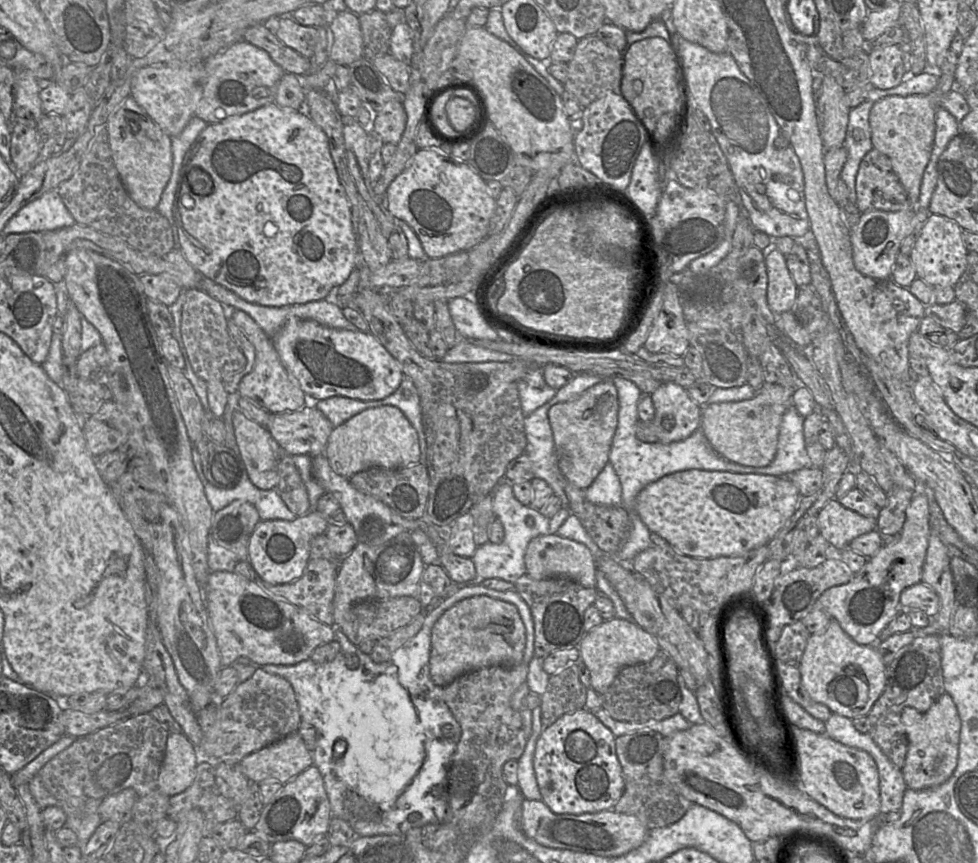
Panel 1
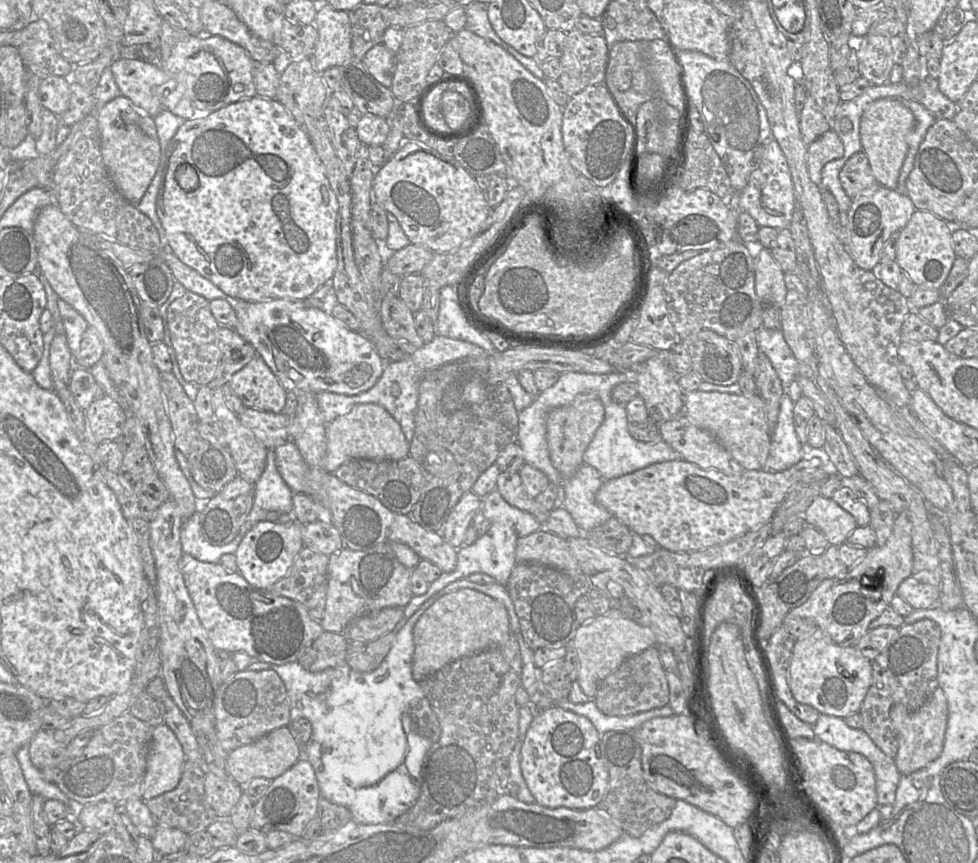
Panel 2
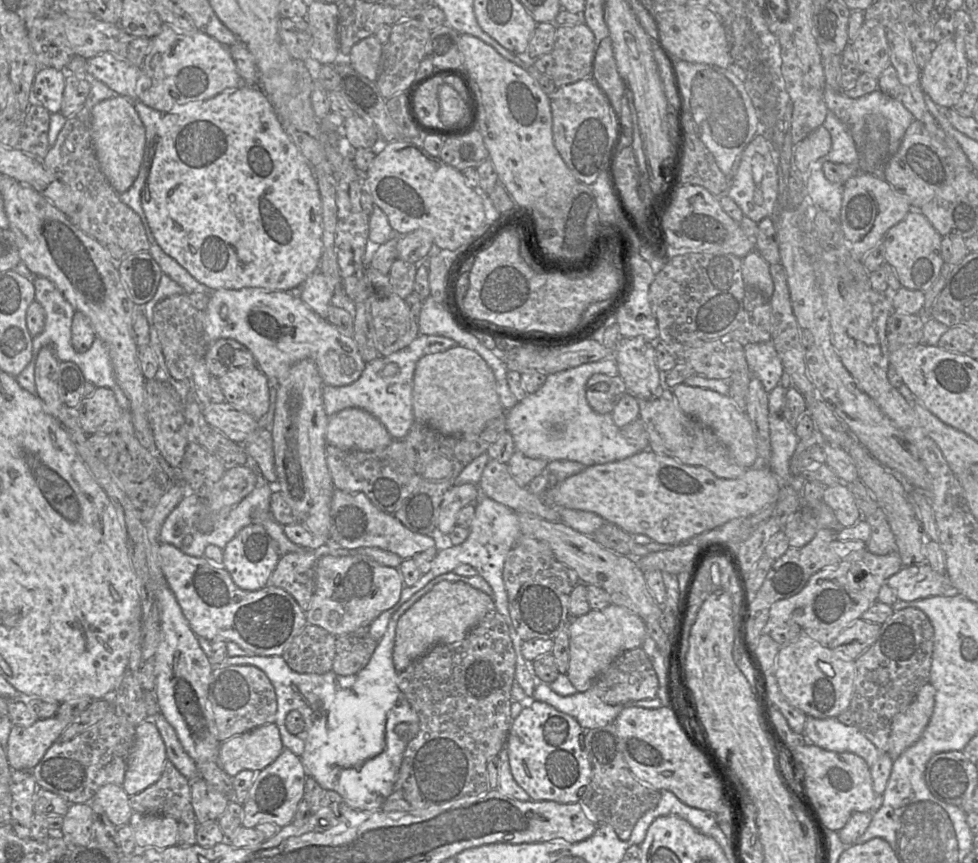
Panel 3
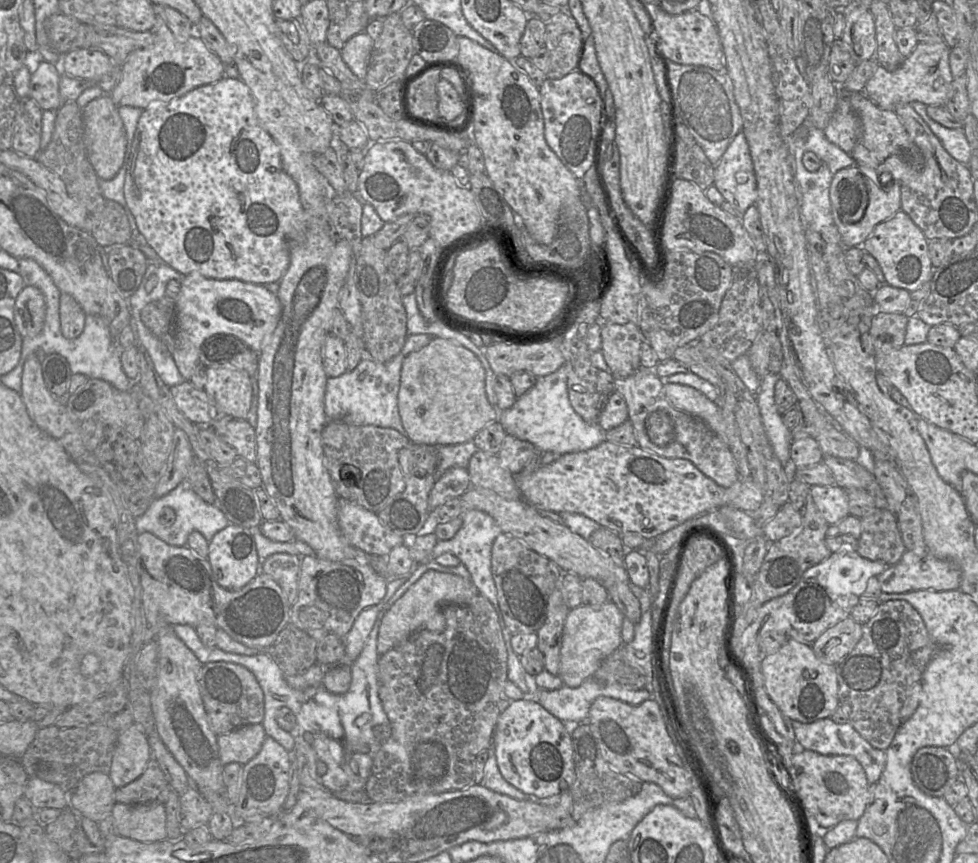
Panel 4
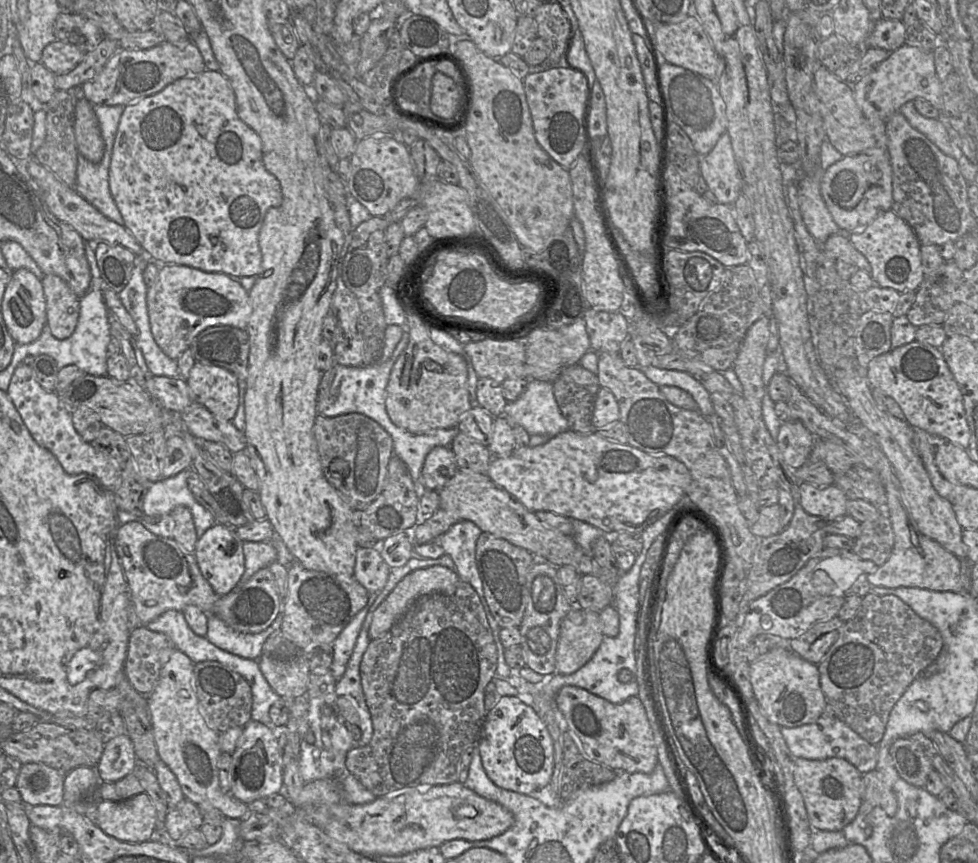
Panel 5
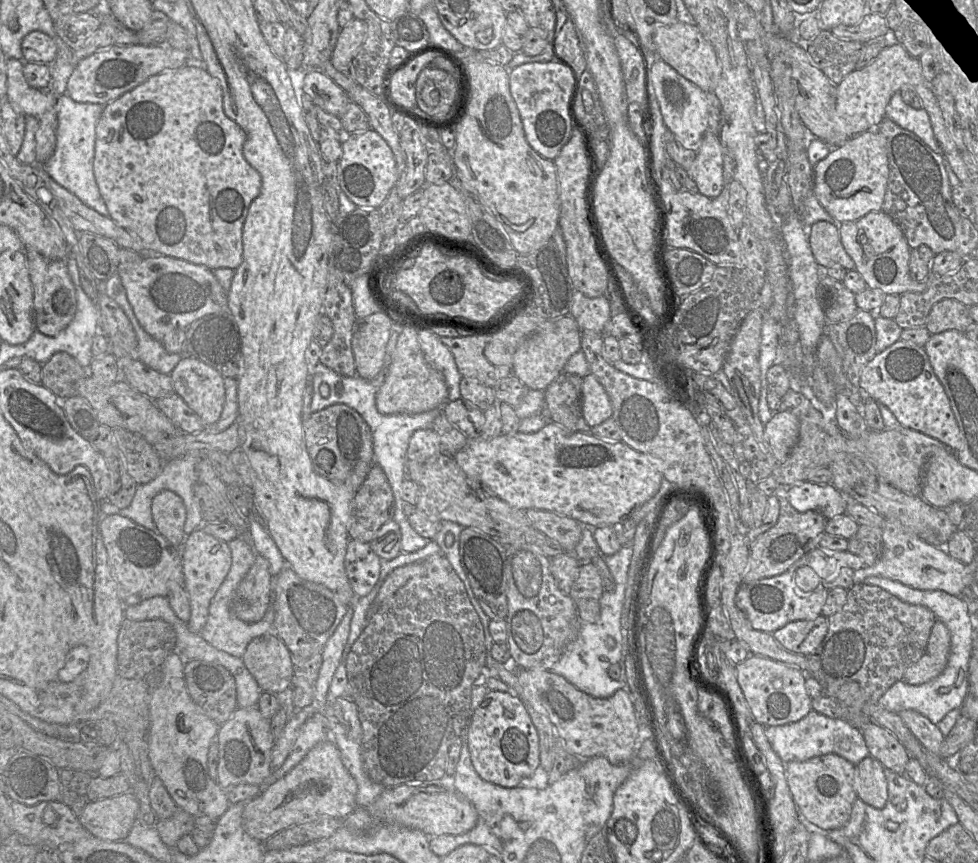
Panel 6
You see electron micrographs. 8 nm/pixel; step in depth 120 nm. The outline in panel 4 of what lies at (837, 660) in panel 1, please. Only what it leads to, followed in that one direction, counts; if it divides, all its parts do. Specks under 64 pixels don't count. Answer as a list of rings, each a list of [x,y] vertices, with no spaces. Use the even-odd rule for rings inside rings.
[[[789,639],[775,653],[762,658],[761,672],[767,694],[792,721],[810,723],[830,718],[839,707],[835,664],[818,659],[809,644]]]

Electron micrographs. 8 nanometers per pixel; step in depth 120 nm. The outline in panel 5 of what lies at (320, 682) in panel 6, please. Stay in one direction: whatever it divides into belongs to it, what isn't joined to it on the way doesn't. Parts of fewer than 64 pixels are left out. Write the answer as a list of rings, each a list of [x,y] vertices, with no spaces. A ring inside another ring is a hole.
[[[365,606],[360,610],[332,643],[333,661],[330,670],[337,680],[343,676],[346,670],[369,608],[370,606]]]

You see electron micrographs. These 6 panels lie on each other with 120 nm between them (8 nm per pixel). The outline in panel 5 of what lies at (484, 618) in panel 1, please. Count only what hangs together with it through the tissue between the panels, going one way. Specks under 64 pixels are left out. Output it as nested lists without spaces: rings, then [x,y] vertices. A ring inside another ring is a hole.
[[[441,565],[420,568],[409,573],[373,612],[369,629],[370,640],[379,638],[388,632],[419,597],[432,593],[453,594],[459,581],[460,577],[454,569]]]

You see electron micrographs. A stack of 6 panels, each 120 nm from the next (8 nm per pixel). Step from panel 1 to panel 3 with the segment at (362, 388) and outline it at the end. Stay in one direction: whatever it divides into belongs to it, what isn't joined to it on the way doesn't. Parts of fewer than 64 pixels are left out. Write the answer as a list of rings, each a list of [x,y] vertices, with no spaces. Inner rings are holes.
[[[257,288],[216,289],[209,292],[205,309],[205,338],[212,344],[220,338],[234,339],[245,345],[254,355],[259,367],[269,378],[271,386],[283,379],[289,369],[303,359],[311,359],[324,385],[345,386],[355,382],[363,373],[366,363],[362,359],[353,337],[340,333],[327,319],[307,306],[296,293],[268,291]]]

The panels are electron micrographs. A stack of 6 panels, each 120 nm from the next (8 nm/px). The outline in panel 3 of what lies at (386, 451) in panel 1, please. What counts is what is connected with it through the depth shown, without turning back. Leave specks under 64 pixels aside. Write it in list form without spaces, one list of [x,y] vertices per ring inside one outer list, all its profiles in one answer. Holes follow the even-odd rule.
[[[348,407],[329,417],[327,444],[340,449],[372,451],[387,446],[392,440],[386,427],[361,408]]]

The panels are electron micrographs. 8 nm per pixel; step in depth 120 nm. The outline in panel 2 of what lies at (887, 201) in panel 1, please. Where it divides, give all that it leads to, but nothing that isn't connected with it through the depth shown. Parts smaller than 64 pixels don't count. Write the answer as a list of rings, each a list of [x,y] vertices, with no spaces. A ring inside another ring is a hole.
[[[863,151],[853,155],[845,163],[840,171],[839,180],[851,199],[879,184],[872,173],[868,157]]]

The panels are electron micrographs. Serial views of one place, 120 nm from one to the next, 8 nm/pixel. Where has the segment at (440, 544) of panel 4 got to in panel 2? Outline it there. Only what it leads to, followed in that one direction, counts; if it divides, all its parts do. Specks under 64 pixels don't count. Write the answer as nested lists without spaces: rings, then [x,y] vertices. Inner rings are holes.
[[[494,490],[482,499],[482,507],[485,517],[490,522],[490,528],[484,535],[469,546],[457,549],[457,564],[452,572],[442,572],[441,576],[429,584],[426,592],[427,598],[438,593],[450,583],[458,579],[466,579],[473,573],[485,573],[493,577],[497,583],[506,586],[513,567],[517,563],[516,544],[517,541],[529,534],[540,530],[543,526],[533,515],[519,510],[507,503],[501,494]]]

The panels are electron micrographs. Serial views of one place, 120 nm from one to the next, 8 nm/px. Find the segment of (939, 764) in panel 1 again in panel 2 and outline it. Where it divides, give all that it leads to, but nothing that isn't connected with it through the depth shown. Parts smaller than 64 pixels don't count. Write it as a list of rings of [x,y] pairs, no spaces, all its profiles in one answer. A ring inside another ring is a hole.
[[[938,687],[930,699],[918,710],[908,710],[903,705],[895,705],[891,709],[890,718],[899,741],[894,761],[902,776],[923,769],[941,755],[948,722],[947,699],[941,688]]]

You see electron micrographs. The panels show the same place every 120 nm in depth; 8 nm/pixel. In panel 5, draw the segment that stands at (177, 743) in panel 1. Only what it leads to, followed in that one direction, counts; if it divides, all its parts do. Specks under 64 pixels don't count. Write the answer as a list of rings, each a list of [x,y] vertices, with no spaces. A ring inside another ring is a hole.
[[[124,733],[105,744],[101,759],[94,768],[101,782],[115,782],[131,773],[137,763],[133,742]]]

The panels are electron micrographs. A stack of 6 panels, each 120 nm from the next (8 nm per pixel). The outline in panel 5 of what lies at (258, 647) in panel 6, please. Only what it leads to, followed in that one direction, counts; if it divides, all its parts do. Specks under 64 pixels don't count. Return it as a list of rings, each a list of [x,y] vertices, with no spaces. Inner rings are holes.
[[[261,655],[259,668],[273,688],[283,699],[294,699],[306,695],[310,668],[308,660],[299,655],[290,660]]]

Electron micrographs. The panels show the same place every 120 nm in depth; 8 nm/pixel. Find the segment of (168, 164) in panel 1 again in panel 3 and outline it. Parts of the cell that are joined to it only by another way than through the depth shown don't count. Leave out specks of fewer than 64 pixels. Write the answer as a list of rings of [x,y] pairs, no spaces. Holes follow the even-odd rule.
[[[116,95],[91,110],[91,137],[102,172],[118,193],[127,191],[139,175],[146,149],[146,131],[133,101]]]

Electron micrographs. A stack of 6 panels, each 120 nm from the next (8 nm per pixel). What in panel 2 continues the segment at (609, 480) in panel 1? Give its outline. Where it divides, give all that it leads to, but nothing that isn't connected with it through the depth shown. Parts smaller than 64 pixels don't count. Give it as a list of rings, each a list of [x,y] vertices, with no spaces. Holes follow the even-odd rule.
[[[584,463],[573,477],[563,481],[562,508],[569,512],[582,531],[603,525],[612,517],[611,513],[595,500],[604,481],[596,468]]]

